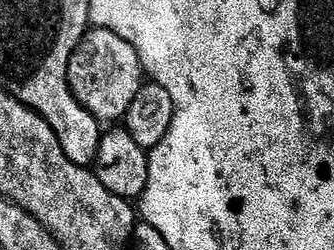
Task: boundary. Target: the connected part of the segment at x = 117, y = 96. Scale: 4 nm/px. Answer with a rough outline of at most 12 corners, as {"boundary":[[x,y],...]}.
{"boundary":[[93,28],[69,55],[72,97],[106,124],[126,117],[139,56]]}

